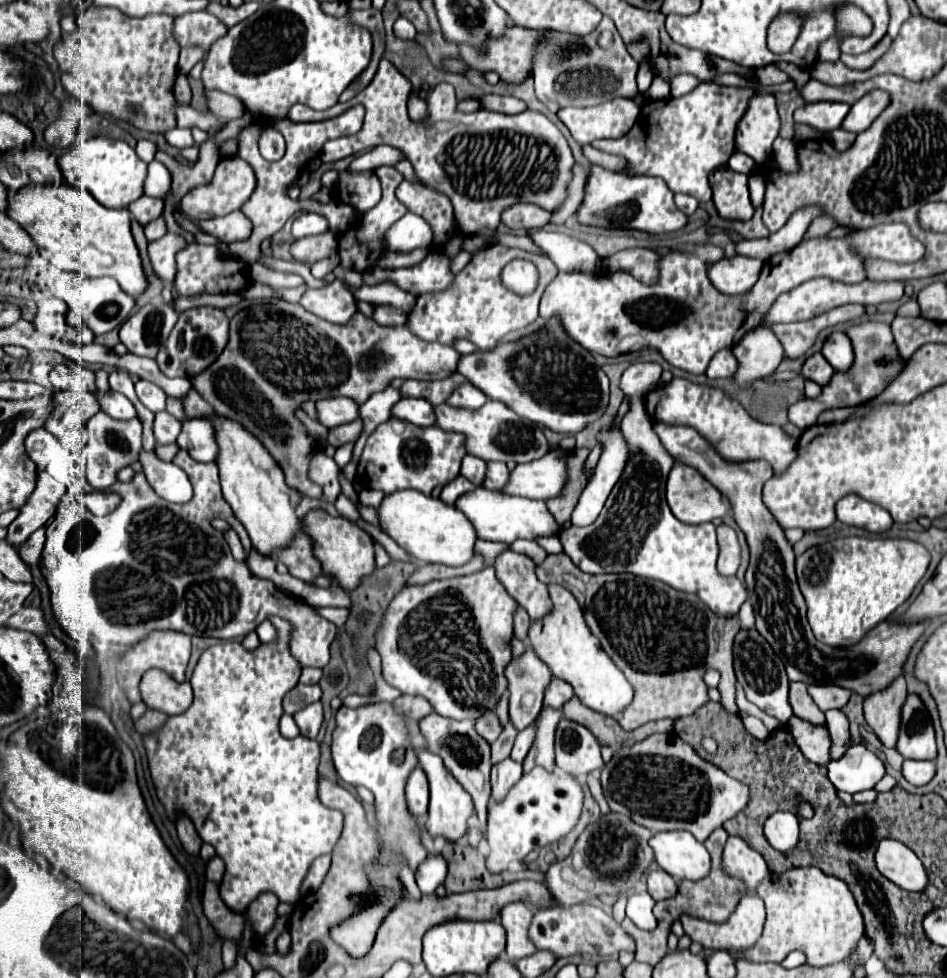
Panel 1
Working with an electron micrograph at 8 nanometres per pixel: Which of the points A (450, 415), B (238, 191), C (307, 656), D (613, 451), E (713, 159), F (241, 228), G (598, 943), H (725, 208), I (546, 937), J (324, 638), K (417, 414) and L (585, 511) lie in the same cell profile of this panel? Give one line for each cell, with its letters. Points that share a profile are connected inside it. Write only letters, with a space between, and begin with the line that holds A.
A
B
C J
D L
E
F
G I
H
K

